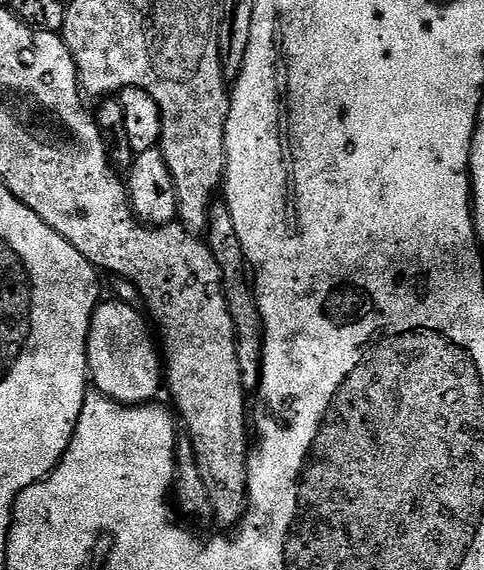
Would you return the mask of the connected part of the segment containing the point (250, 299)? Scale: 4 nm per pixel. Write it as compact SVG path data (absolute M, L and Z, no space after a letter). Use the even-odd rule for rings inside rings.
M225 202L215 203L211 208L209 232L208 243L216 258L216 266L220 266L224 298L228 302L228 314L232 314L232 326L236 334L236 362L240 362L240 378L247 393L254 394L259 391L262 378L262 347L264 346L262 315L258 305L258 295L254 292L254 277L250 262L236 234L236 222L232 222L232 214Z

